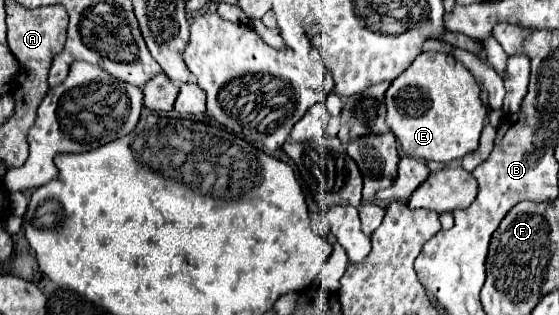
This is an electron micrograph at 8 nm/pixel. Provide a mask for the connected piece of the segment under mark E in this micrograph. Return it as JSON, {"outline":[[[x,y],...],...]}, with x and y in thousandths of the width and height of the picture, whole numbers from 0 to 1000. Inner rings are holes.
{"outline":[[[751,168],[737,206],[698,263],[687,327],[694,346],[691,397],[730,498],[805,517],[855,467],[869,378],[859,276],[848,238],[809,175]]]}

